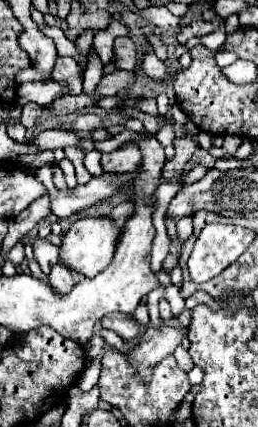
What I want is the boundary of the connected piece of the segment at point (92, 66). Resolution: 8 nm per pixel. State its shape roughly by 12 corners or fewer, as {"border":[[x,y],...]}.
{"border":[[97,53],[87,56],[83,91],[87,84],[98,84],[102,78],[103,64]]}

